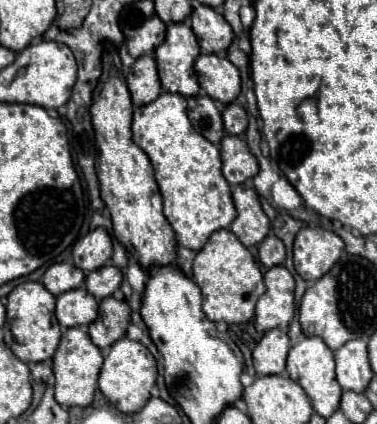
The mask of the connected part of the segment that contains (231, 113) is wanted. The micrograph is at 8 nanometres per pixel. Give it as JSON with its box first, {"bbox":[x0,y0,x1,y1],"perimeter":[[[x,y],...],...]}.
{"bbox":[223,104,247,136],"perimeter":[[[229,104],[223,110],[223,122],[225,122],[225,132],[241,136],[247,130],[247,112],[239,104]]]}

